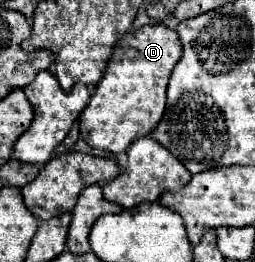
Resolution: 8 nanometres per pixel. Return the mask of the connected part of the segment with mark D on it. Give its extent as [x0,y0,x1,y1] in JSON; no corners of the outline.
[79,23,179,153]

